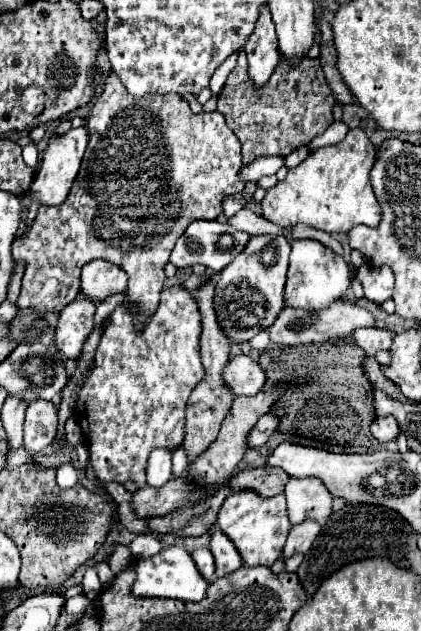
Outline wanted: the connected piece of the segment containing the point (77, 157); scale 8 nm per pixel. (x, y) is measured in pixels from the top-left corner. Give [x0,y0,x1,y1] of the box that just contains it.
[25,127,89,205]

